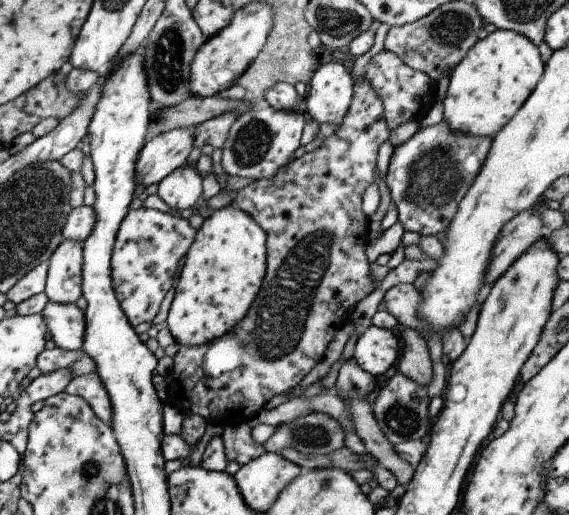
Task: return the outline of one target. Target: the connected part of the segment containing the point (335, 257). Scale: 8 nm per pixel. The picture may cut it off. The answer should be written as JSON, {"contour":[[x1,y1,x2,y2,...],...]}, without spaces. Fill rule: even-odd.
{"contour":[[356,77,356,79,353,79,353,85,354,95,352,95,352,101,350,101,350,107,348,107,346,115,342,117,341,123,337,127,338,129,332,135,323,139,322,145,316,147,312,152,305,153,298,159,290,161,286,167,282,167,278,171,278,175,272,175,270,179,259,179,248,183,248,185,239,189,235,198,232,199,230,204,250,215,265,234,265,275,260,284,260,289,258,289,258,293,256,293,256,297,252,301,252,305,246,309,246,315,228,333,224,333,222,337,218,337,218,339,214,339,208,344,179,346,178,351,172,355,173,366,162,372,162,376,167,385,167,402,180,411,182,415,200,415,207,423,218,423,223,428,227,424,248,421,260,409,264,408,274,395,279,395,298,385,304,375,323,359,322,353,324,353,328,342,334,337,338,327,347,321,355,305,374,289,372,287,372,277,370,277,370,263,368,263,364,255,365,245,370,239,367,231,368,217,362,212,361,197,365,188,374,184,377,151,382,142,388,141,389,130,384,119,382,119,382,103,380,103,378,95,372,91,370,83,363,77]]}

